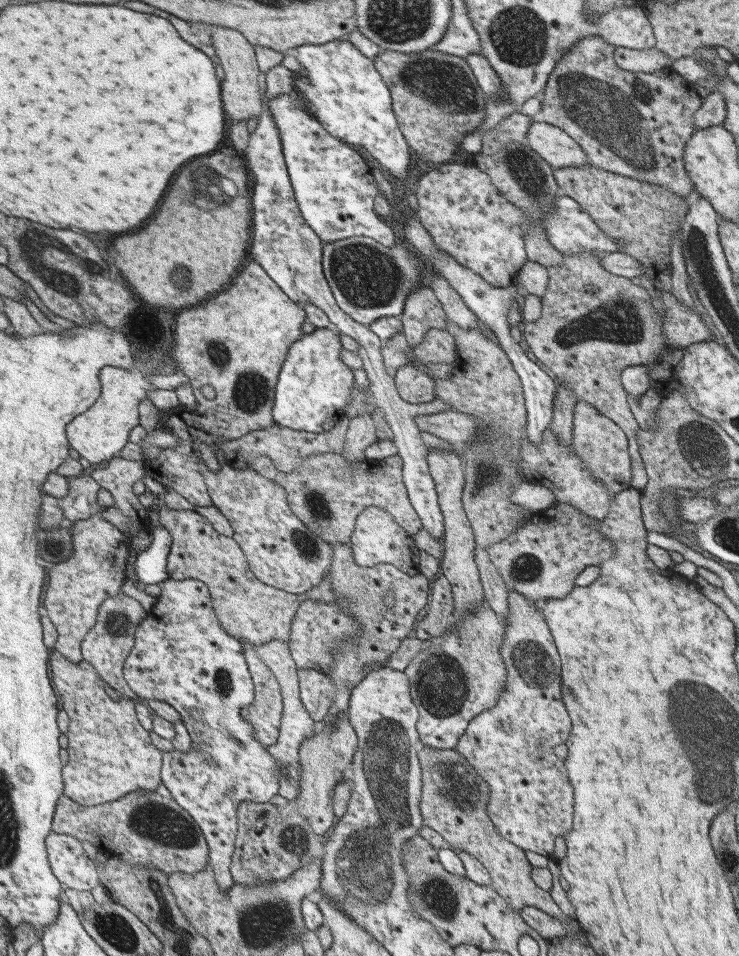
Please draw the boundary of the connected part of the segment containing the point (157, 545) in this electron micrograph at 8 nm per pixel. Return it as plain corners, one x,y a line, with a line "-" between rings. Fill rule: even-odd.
161,524
157,529
152,528
151,534
154,536
153,544
143,553
138,553
135,561
135,574
139,584
139,588
149,584
162,584
169,579
167,574
167,559
172,549
173,535
166,529
165,525

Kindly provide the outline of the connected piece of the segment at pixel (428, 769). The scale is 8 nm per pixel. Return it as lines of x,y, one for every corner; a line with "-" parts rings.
422,745
415,750
421,762
420,801
418,804
422,824
440,834
451,850
466,852
487,869
493,889
508,904
510,909
537,907
553,918
570,920
553,902
548,891
541,890
530,877
531,865
523,850
505,841
495,830
486,811
489,798
487,783
474,771
471,763
456,753
456,750
439,750

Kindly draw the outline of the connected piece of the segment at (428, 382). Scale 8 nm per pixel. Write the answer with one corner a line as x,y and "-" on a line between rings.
413,362
409,366
398,370
394,376
400,395
411,404
419,402
431,402
436,398
437,378
425,374
424,370
419,370

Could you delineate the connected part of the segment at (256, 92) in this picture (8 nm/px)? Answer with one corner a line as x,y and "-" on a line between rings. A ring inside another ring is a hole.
212,26
214,44
223,70
223,98
225,110
229,112
231,121
248,121
250,118
258,119
263,113
264,98
259,86
259,61
253,43
238,30
225,28
224,26

